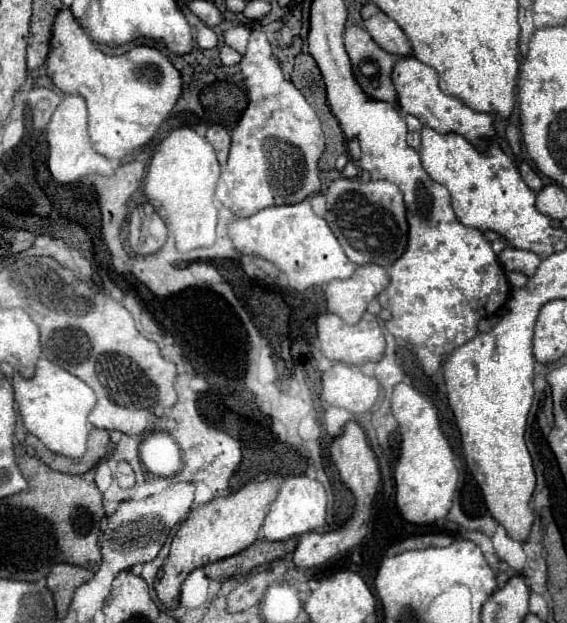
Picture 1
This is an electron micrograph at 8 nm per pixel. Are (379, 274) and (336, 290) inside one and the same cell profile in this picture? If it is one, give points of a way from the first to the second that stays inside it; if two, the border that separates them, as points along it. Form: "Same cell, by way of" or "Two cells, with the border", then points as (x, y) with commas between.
Same cell, by way of (359, 281)

